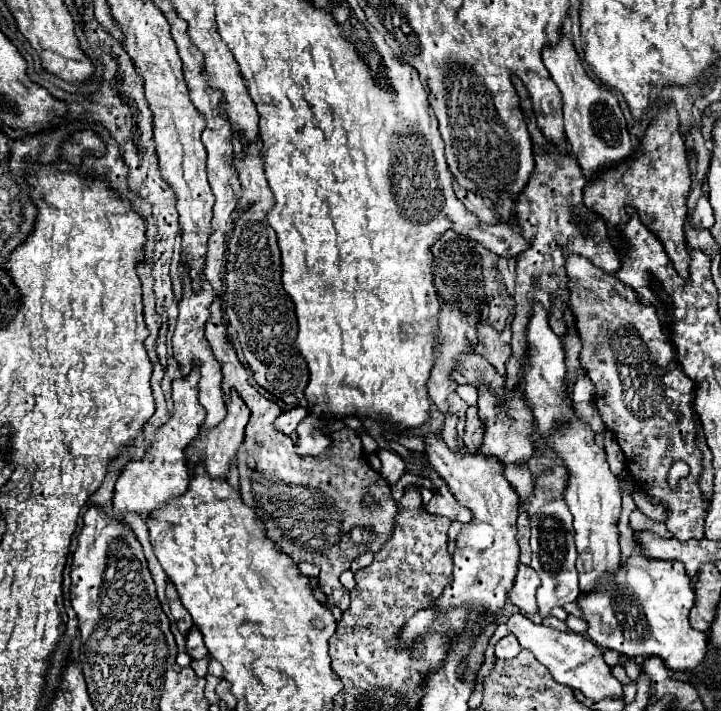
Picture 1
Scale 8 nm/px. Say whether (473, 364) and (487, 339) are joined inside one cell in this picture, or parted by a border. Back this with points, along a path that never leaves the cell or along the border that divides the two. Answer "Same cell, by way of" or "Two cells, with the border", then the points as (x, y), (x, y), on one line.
Two cells, with the border (474, 351), (476, 354), (483, 356), (503, 377), (505, 377)

